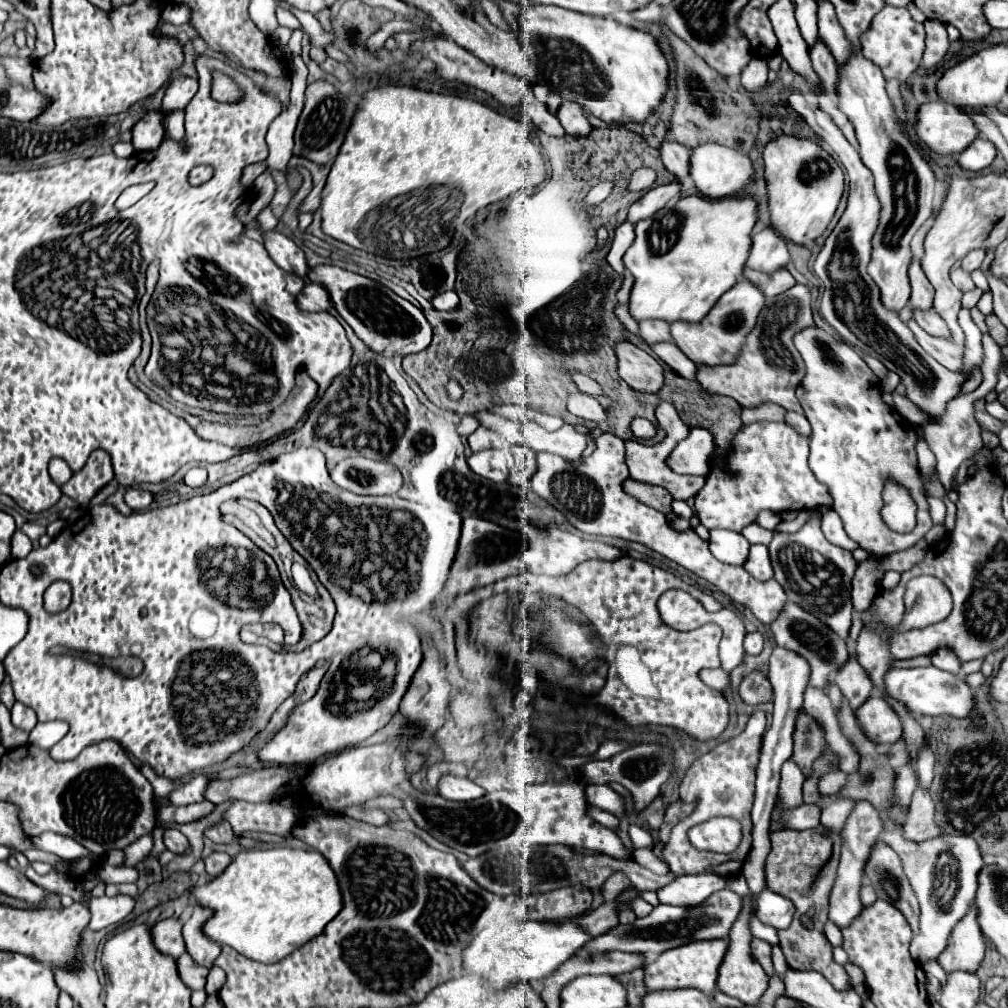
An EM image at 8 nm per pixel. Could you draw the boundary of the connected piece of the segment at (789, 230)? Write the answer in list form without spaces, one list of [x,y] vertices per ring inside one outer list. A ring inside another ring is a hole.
[[[781,135],[767,143],[763,161],[773,227],[797,245],[811,245],[827,231],[845,193],[845,173],[841,165],[817,143],[791,135]]]

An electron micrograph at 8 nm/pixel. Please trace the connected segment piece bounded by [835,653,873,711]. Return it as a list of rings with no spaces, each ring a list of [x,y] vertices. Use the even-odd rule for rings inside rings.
[[[849,653],[849,661],[847,665],[843,665],[843,669],[839,669],[835,683],[839,685],[843,697],[849,701],[853,711],[863,705],[873,691],[873,681],[867,677],[867,671],[859,665],[855,653]]]

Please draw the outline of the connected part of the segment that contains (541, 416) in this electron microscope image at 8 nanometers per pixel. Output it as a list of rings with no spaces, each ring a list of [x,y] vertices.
[[[537,413],[535,421],[545,427],[547,431],[553,431],[553,429],[559,429],[561,427],[561,419],[559,417],[553,417],[553,415],[545,415],[545,413]]]

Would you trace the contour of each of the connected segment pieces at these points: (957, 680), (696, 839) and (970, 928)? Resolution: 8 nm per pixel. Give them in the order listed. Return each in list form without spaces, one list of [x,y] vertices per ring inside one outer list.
[[[917,667],[917,669],[891,669],[885,675],[887,697],[899,701],[915,715],[953,715],[967,717],[973,707],[973,689],[959,677],[937,667]]]
[[[715,817],[692,827],[688,838],[699,850],[731,853],[741,841],[741,825],[731,817]]]
[[[971,905],[969,913],[953,927],[947,949],[937,957],[945,973],[967,971],[975,973],[985,955],[985,945],[981,941],[981,929],[977,925],[977,909]]]

